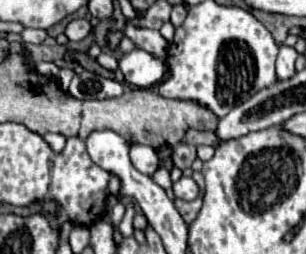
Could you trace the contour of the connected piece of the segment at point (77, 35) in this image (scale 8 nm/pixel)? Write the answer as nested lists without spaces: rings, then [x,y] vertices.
[[[81,18],[81,20],[71,20],[69,26],[65,28],[65,34],[69,40],[73,42],[79,42],[83,40],[85,36],[89,36],[89,32],[92,30],[91,23],[86,18]]]

